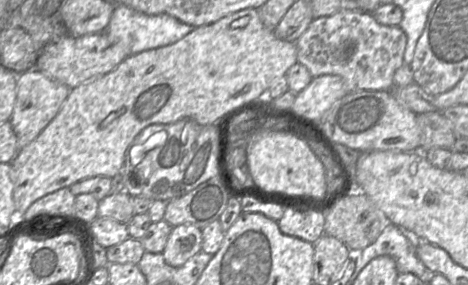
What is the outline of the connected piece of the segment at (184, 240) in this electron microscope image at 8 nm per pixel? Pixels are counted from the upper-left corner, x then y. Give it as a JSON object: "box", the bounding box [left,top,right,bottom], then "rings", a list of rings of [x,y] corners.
{"box":[162,224,202,267],"rings":[[[181,224],[172,228],[162,254],[168,265],[180,267],[200,251],[202,229],[190,224]]]}

